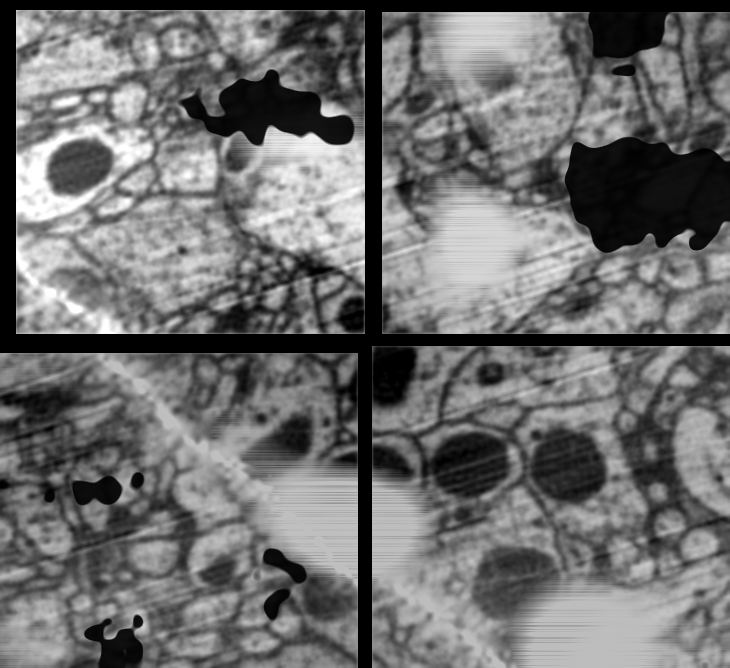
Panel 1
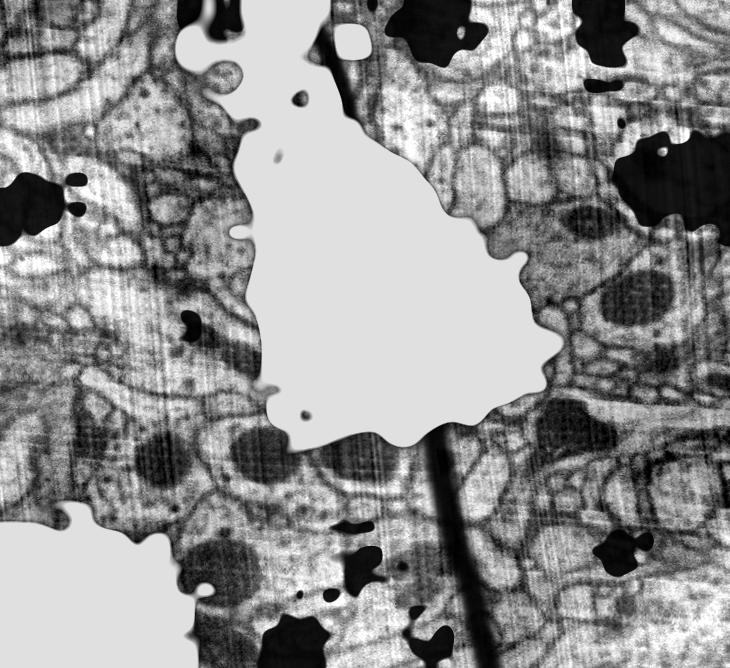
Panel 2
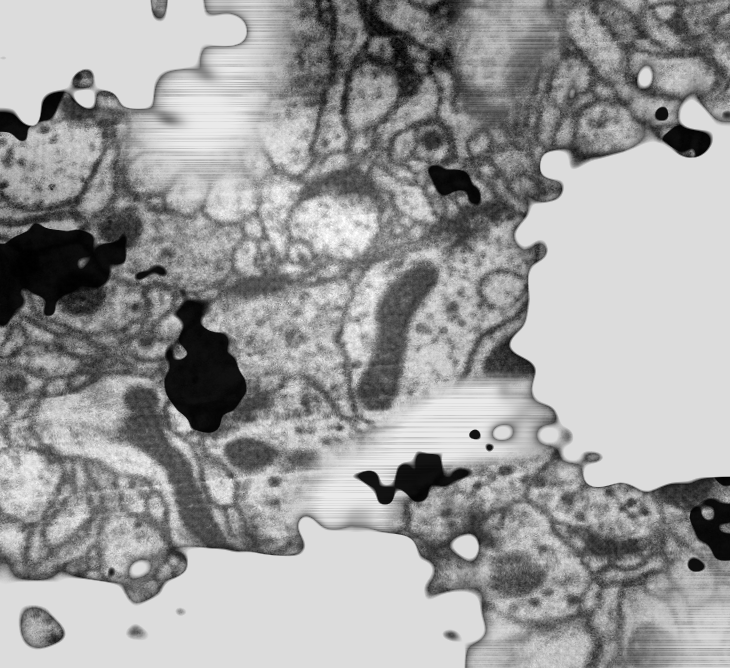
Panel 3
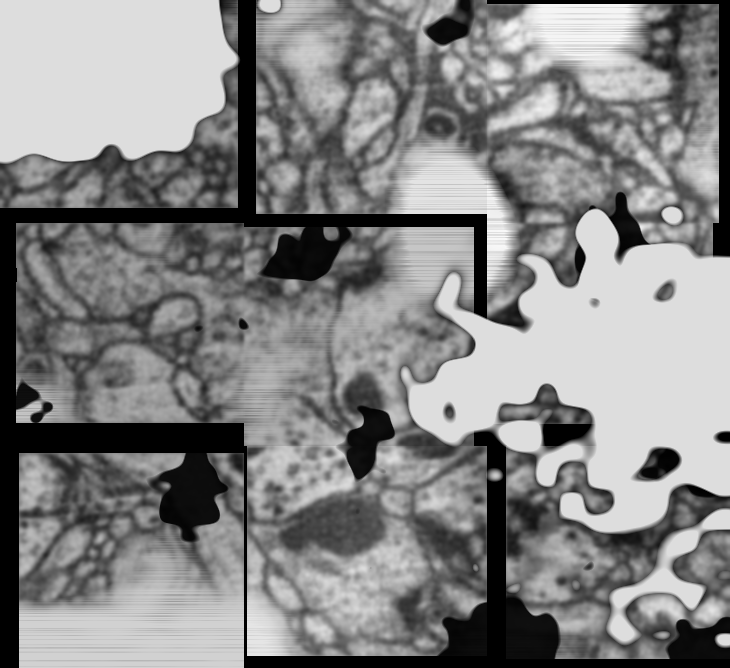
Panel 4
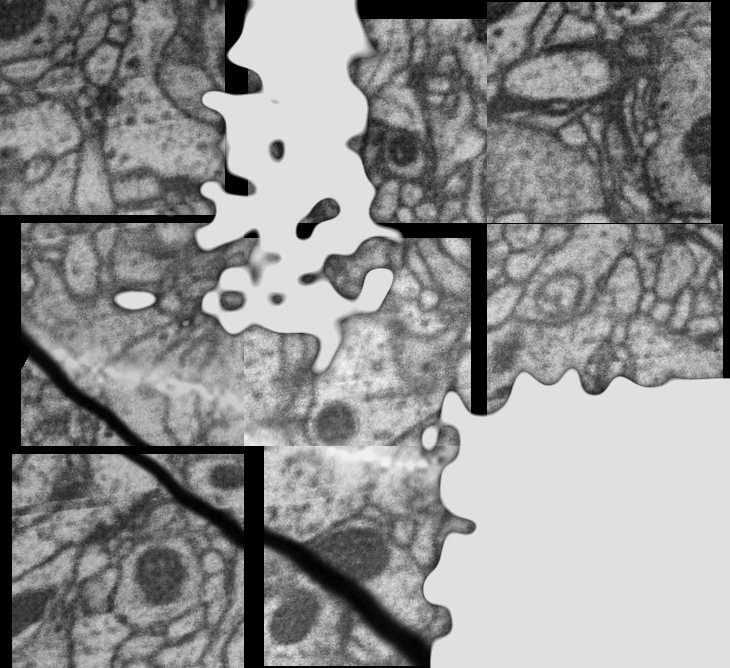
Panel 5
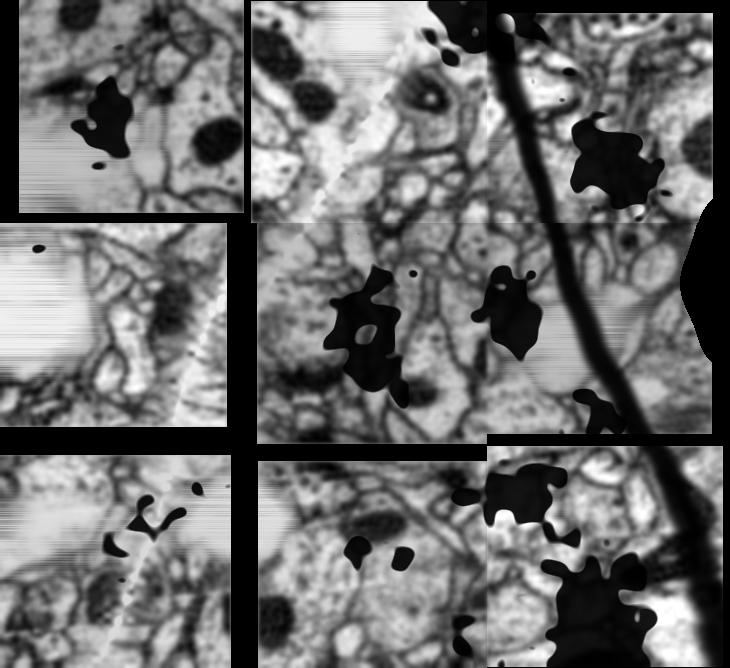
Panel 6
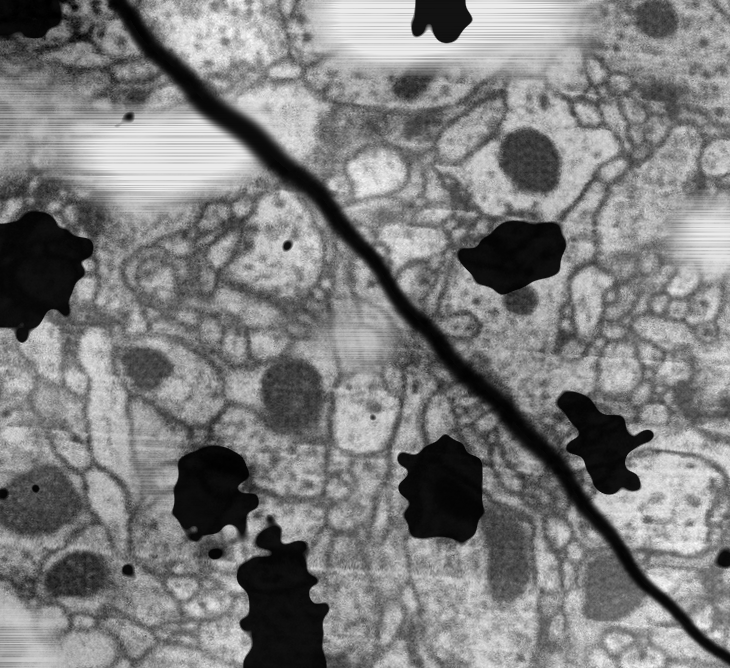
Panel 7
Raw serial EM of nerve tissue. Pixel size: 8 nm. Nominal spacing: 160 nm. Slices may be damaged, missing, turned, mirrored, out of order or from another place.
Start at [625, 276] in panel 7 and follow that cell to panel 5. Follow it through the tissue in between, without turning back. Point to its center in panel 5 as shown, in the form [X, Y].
[49, 200]

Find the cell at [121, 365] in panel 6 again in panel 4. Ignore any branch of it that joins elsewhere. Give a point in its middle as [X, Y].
[177, 314]

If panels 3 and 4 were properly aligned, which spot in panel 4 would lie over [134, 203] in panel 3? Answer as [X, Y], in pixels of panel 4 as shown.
[128, 188]

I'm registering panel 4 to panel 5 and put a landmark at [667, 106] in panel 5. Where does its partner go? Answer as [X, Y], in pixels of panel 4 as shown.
[690, 108]

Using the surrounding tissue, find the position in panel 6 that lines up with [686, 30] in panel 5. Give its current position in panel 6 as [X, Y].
[688, 38]

